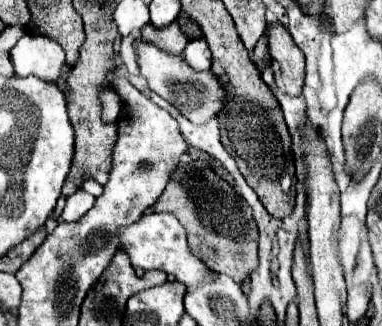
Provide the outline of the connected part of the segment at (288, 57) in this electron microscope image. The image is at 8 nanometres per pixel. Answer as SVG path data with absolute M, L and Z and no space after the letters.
M280 22L268 24L268 44L276 86L288 96L300 96L304 86L304 54Z

